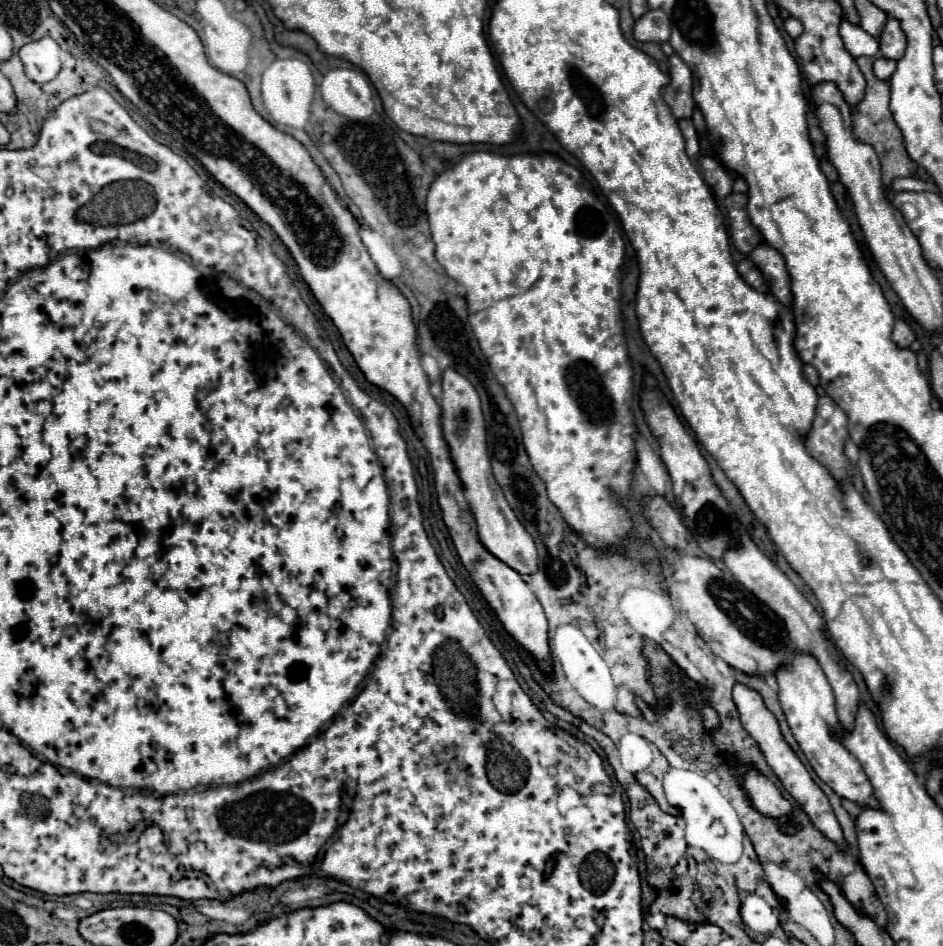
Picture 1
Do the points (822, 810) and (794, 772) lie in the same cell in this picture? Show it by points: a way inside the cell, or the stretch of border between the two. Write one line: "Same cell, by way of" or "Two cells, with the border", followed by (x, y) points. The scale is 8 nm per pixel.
Same cell, by way of (809, 793)

